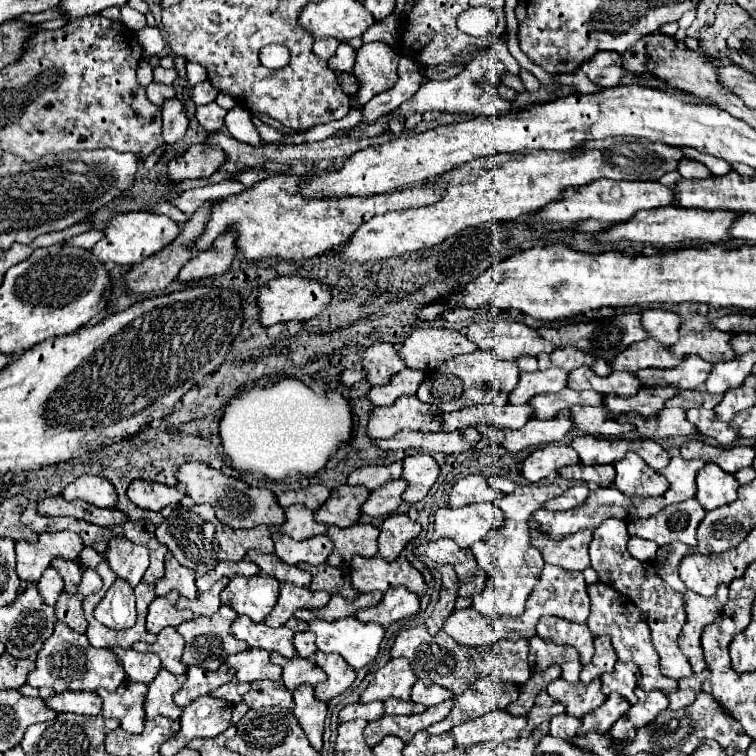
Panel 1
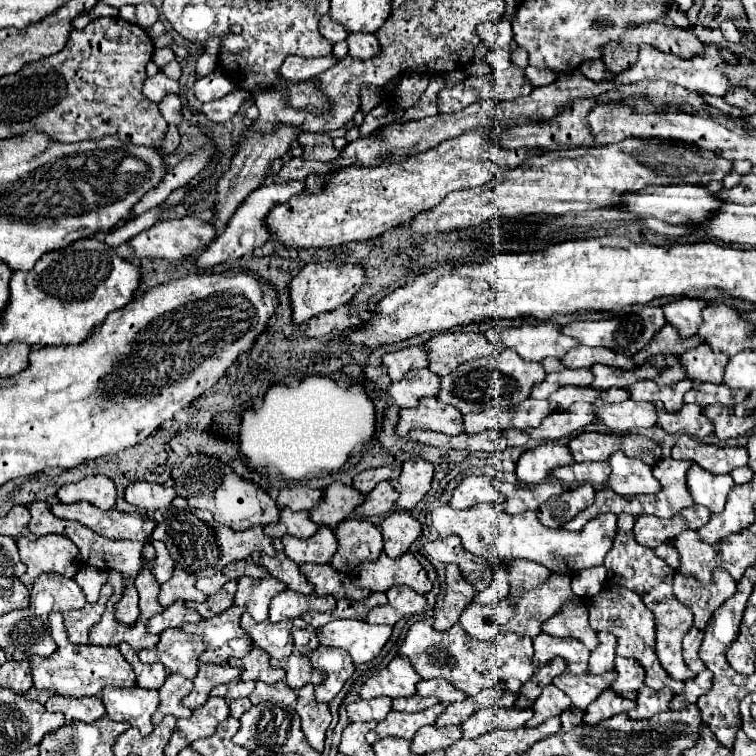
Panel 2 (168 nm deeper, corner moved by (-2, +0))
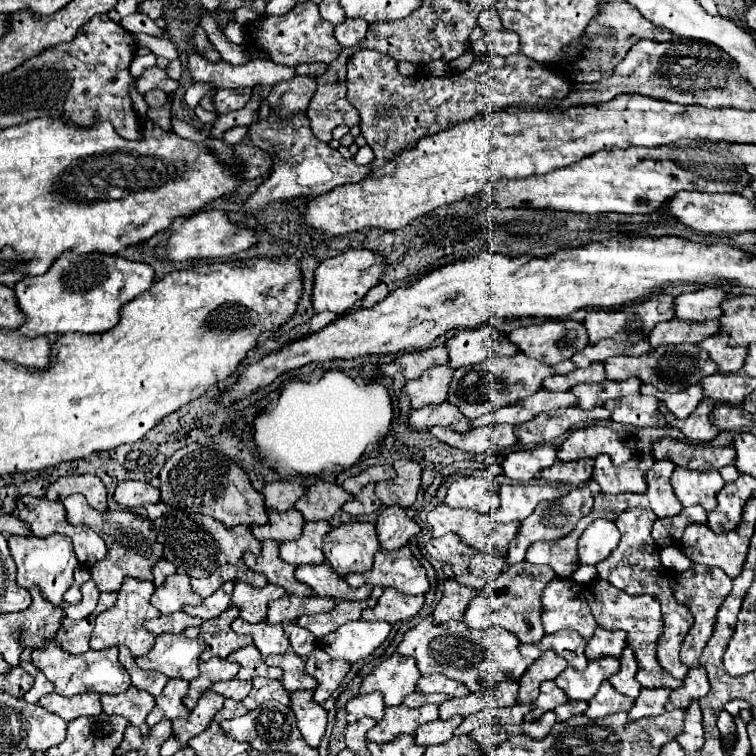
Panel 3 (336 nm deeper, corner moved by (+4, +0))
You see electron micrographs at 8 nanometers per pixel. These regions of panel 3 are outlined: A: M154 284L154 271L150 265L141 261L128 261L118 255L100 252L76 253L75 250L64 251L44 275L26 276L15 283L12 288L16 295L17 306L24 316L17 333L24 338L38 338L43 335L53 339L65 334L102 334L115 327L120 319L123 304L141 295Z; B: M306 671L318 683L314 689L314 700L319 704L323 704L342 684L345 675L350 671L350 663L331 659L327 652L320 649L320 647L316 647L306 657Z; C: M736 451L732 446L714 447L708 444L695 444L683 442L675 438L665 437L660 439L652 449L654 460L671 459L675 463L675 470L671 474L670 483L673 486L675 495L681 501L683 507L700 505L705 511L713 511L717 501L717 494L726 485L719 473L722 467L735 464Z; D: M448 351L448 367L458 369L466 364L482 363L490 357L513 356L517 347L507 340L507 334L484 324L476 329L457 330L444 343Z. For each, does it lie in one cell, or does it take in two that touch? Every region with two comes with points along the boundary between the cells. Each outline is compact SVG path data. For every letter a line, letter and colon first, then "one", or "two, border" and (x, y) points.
A: one
B: one
C: two, border (676, 466), (682, 466), (691, 470), (718, 470)
D: one

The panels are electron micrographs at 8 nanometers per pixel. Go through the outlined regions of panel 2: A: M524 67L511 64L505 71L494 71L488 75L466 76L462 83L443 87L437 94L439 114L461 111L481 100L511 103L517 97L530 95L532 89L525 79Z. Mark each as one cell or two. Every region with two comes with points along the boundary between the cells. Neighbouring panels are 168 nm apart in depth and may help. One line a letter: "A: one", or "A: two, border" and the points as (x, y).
A: one

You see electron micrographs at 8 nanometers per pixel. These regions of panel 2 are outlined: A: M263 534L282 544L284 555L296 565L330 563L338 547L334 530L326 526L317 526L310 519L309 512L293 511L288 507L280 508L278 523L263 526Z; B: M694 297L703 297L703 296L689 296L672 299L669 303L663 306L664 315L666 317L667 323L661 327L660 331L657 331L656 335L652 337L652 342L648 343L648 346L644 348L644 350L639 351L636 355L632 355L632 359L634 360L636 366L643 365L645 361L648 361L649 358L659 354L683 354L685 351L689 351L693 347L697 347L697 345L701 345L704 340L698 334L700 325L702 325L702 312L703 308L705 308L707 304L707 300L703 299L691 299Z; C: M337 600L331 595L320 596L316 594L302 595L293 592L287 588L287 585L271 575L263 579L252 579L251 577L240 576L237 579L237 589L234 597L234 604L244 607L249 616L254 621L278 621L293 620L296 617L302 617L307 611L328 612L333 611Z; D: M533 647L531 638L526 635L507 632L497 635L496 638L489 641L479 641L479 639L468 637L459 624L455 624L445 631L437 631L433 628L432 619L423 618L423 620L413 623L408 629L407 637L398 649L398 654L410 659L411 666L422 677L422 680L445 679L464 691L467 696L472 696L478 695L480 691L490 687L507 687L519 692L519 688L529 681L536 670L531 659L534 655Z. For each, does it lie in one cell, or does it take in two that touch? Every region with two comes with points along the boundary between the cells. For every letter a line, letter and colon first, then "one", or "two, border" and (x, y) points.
A: two, border (319, 526), (313, 534), (305, 538), (285, 534), (279, 541)
B: two, border (667, 323), (672, 324), (682, 336), (697, 334)
C: two, border (287, 589), (285, 588), (279, 592), (270, 601), (268, 620)
D: one

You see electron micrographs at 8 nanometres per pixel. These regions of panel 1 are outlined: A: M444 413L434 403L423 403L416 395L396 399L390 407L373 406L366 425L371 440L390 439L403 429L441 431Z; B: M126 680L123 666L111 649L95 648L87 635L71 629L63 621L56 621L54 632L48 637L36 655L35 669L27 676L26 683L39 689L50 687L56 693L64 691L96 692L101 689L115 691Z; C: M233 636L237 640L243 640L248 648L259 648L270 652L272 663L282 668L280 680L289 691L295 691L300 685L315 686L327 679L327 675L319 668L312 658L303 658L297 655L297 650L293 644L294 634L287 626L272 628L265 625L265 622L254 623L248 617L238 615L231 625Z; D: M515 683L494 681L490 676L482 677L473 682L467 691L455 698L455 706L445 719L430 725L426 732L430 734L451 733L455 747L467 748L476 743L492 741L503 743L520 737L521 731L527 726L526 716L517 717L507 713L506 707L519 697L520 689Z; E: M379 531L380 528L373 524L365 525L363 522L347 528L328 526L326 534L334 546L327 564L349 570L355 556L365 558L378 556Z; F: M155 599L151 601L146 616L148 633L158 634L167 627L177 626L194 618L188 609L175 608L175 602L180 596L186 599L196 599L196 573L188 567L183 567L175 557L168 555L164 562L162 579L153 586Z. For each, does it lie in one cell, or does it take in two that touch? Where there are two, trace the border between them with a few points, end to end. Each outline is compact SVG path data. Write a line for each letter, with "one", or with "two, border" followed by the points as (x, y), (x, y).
A: one
B: one
C: two, border (270, 652), (277, 651), (288, 657), (296, 656)
D: two, border (505, 709), (496, 708), (488, 710), (475, 718), (460, 722), (450, 732)
E: one
F: two, border (156, 596), (162, 596), (172, 589), (175, 589), (179, 596)

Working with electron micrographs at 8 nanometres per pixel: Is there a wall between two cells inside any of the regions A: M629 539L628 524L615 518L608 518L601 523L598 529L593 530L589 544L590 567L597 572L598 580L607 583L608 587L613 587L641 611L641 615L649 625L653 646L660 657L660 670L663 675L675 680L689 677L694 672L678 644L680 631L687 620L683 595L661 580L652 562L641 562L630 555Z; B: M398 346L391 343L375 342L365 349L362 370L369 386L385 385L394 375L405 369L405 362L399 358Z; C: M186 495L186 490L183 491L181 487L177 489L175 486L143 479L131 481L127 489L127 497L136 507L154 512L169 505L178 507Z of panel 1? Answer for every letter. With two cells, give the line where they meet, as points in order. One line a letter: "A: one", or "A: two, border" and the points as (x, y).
A: one
B: one
C: one

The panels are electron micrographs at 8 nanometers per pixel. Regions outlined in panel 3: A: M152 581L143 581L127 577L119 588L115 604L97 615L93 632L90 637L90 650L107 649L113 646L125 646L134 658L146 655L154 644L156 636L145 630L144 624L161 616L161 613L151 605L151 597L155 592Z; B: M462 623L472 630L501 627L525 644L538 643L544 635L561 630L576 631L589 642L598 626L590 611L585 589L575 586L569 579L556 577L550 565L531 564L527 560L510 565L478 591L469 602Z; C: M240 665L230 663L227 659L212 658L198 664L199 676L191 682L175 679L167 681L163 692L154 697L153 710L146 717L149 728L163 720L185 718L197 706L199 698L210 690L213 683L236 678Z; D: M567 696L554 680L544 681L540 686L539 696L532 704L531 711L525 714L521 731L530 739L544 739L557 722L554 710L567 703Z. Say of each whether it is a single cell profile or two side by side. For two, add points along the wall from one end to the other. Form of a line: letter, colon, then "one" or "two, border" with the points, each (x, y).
A: one
B: two, border (556, 578), (543, 589), (541, 594), (542, 611), (540, 613), (540, 623), (545, 634)
C: two, border (189, 682), (186, 693), (181, 700), (188, 710)
D: two, border (553, 711), (549, 710), (538, 718), (525, 722)

